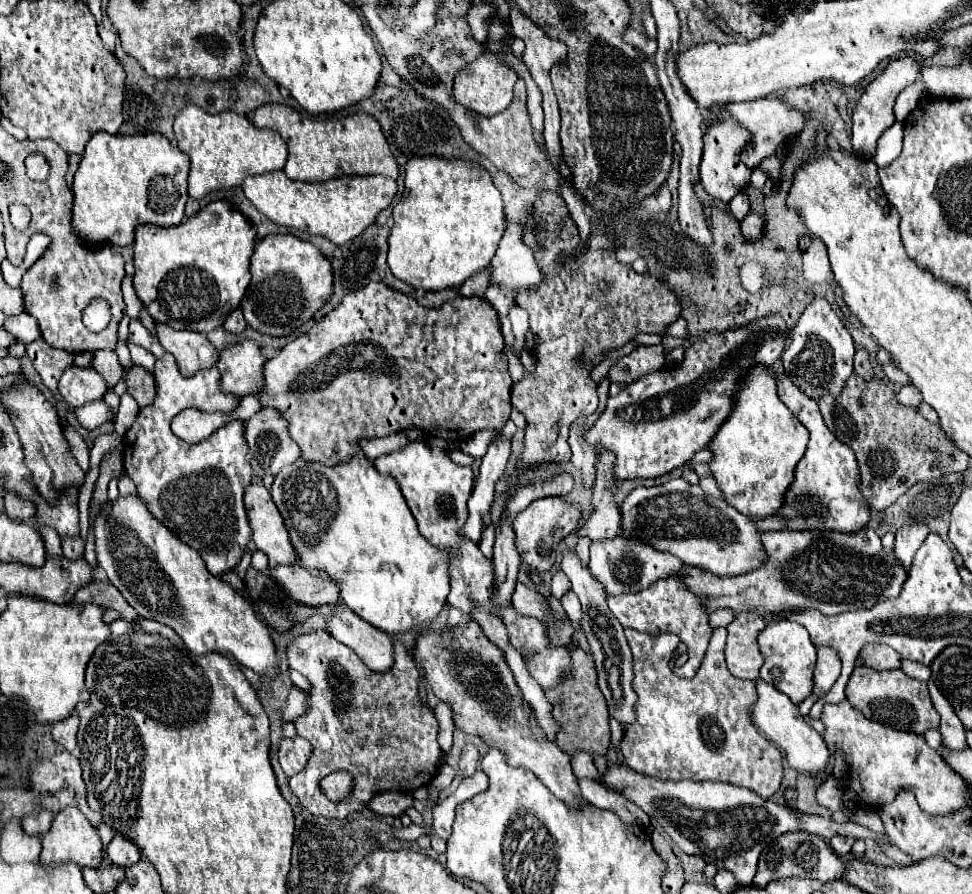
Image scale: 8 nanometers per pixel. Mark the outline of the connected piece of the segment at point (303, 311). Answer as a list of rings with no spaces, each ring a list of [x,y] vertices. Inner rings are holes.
[[[268,235],[252,255],[250,263],[252,281],[240,303],[246,323],[270,337],[290,335],[330,299],[332,295],[332,269],[330,263],[310,243],[294,235]]]

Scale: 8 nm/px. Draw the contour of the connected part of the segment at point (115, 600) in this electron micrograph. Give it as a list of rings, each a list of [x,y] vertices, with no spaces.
[[[92,581],[92,583],[84,585],[74,595],[74,601],[72,603],[76,603],[76,605],[94,603],[94,605],[98,605],[102,609],[114,609],[114,611],[118,611],[120,613],[120,619],[126,619],[126,621],[136,621],[138,619],[138,613],[128,605],[128,601],[110,583]]]

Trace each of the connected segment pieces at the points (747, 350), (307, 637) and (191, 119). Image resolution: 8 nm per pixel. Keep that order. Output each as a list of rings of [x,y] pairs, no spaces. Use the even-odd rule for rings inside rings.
[[[770,315],[770,319],[760,319],[760,323],[752,323],[752,327],[744,327],[744,331],[728,331],[728,335],[708,335],[708,339],[696,339],[692,347],[686,349],[686,357],[676,367],[660,369],[644,379],[632,383],[632,387],[622,389],[616,397],[608,399],[608,405],[600,419],[592,429],[586,431],[586,443],[594,449],[596,457],[600,451],[608,451],[614,455],[612,473],[616,479],[650,479],[670,473],[678,467],[684,467],[696,451],[708,445],[712,439],[712,431],[720,425],[720,419],[728,415],[728,399],[732,399],[732,387],[736,387],[736,375],[750,367],[752,363],[764,363],[772,367],[776,359],[780,359],[786,343],[786,325],[782,317]]]
[[[308,631],[292,639],[286,649],[286,659],[290,669],[300,671],[310,681],[310,691],[306,699],[306,713],[294,719],[296,733],[306,737],[316,749],[316,769],[306,769],[304,783],[290,783],[292,793],[298,797],[300,805],[316,817],[343,819],[354,811],[360,811],[374,795],[384,791],[414,791],[430,783],[442,763],[442,749],[438,745],[438,721],[426,705],[420,701],[420,671],[402,641],[394,641],[394,665],[386,673],[372,671],[350,647],[344,647],[328,631]],[[334,771],[350,771],[354,775],[354,795],[346,803],[332,803],[320,791],[318,781]]]
[[[186,105],[174,121],[178,149],[190,157],[188,195],[196,201],[218,189],[234,189],[250,175],[266,175],[286,165],[286,143],[268,129],[256,129],[248,117],[232,111],[208,115],[196,105]]]

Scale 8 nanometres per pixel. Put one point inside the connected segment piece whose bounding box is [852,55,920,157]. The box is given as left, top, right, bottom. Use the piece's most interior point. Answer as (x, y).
(872, 115)

